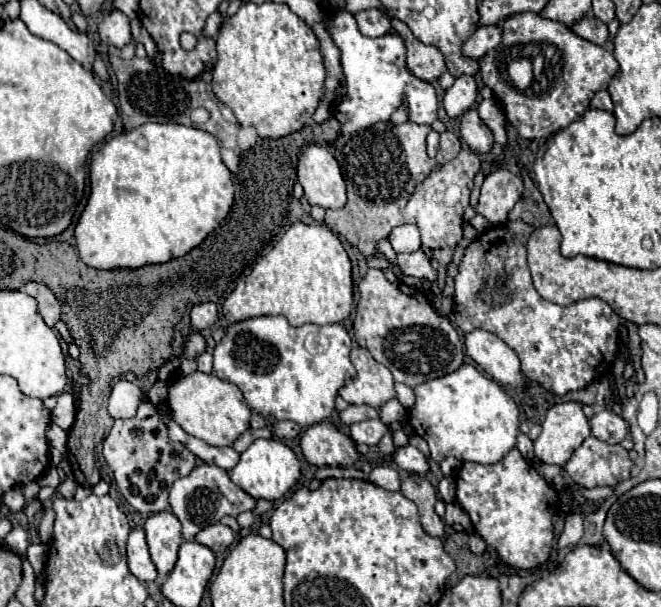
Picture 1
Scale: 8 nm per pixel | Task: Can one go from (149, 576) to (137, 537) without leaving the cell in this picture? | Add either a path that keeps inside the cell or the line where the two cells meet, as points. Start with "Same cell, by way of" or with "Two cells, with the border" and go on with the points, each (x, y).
Same cell, by way of (137, 569)

